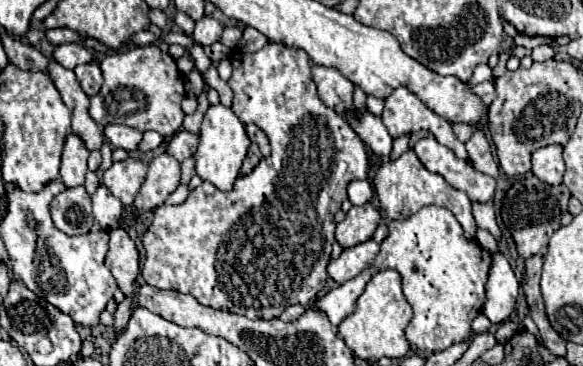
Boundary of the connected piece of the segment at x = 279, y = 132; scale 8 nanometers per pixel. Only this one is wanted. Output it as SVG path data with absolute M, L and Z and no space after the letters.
M268 43L264 49L256 53L242 53L236 51L234 59L240 63L242 71L234 71L232 77L228 79L230 89L234 91L234 101L232 101L232 111L238 115L242 123L256 123L268 137L272 153L270 157L262 159L250 175L238 177L232 191L220 191L218 187L212 187L212 183L204 181L200 187L190 191L186 201L182 205L160 205L154 209L154 219L150 221L148 229L142 235L142 247L144 247L144 257L140 261L142 265L142 277L148 285L154 285L158 289L174 289L180 293L192 295L198 303L212 307L212 309L222 309L222 311L232 311L238 315L246 315L248 319L276 319L282 315L282 311L294 303L300 305L310 305L316 299L316 293L326 285L328 273L326 265L330 261L332 253L332 243L334 243L334 213L340 209L340 203L346 199L346 187L354 179L366 179L368 177L368 153L360 137L352 131L352 127L330 107L326 107L318 95L318 89L312 81L312 63L306 51L278 45L278 43Z

